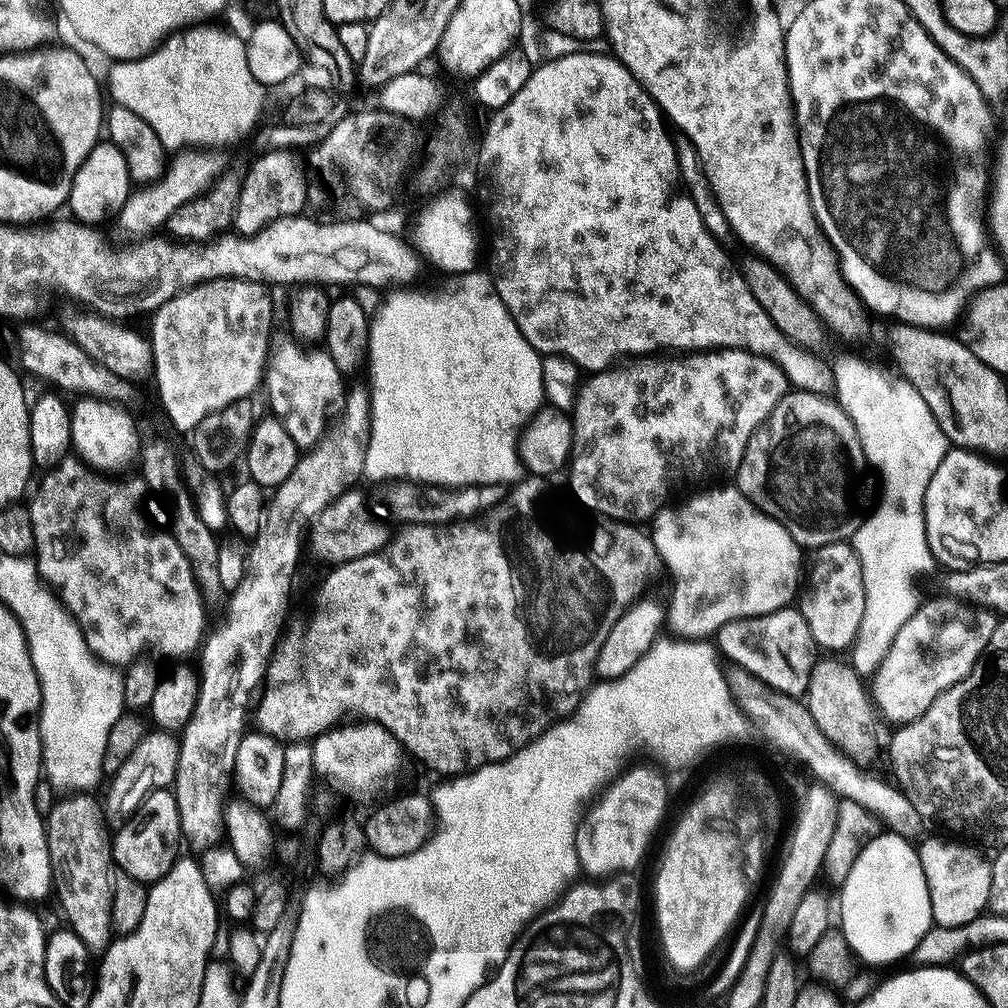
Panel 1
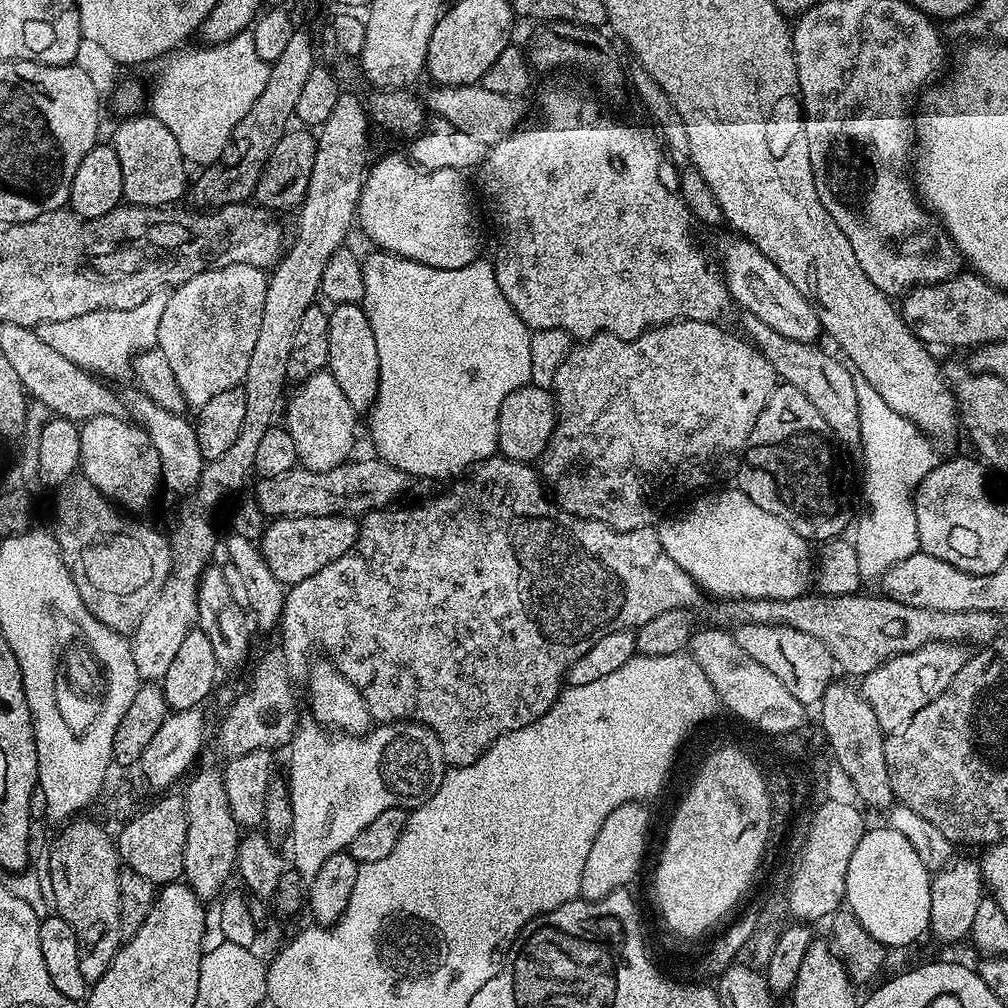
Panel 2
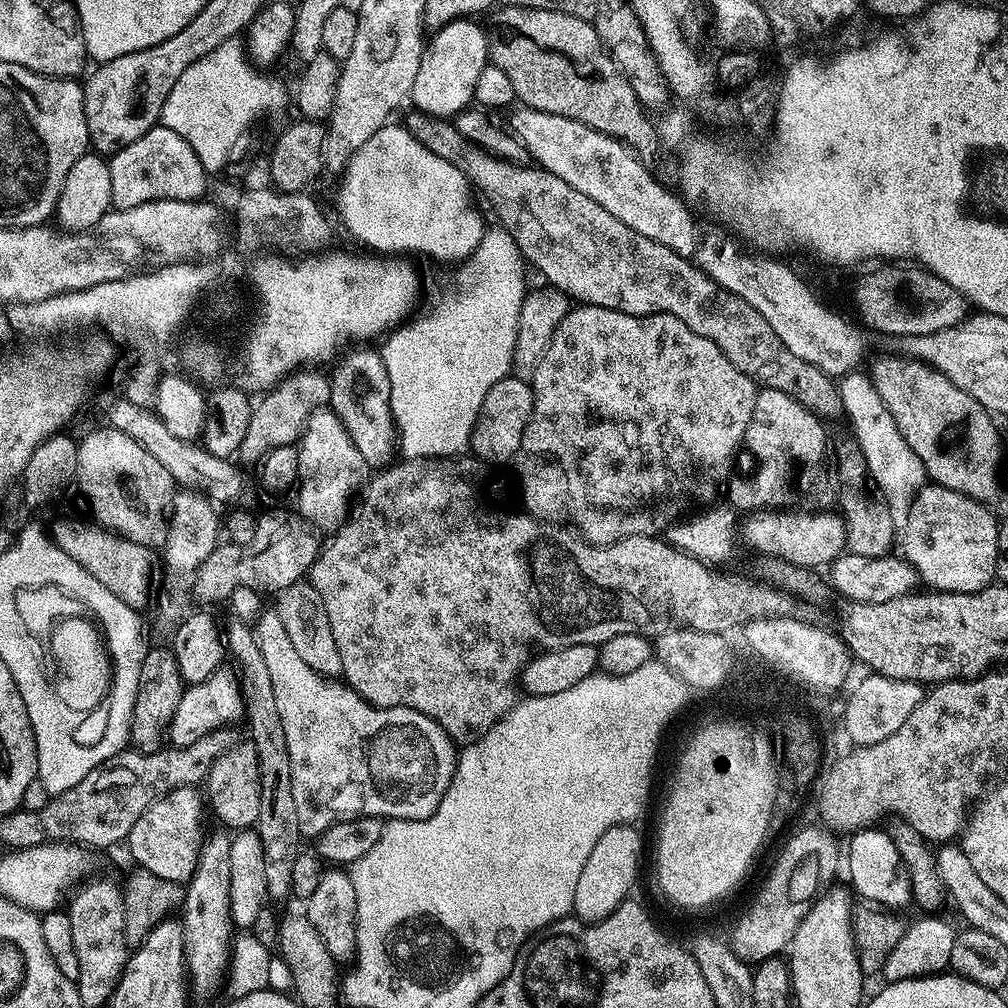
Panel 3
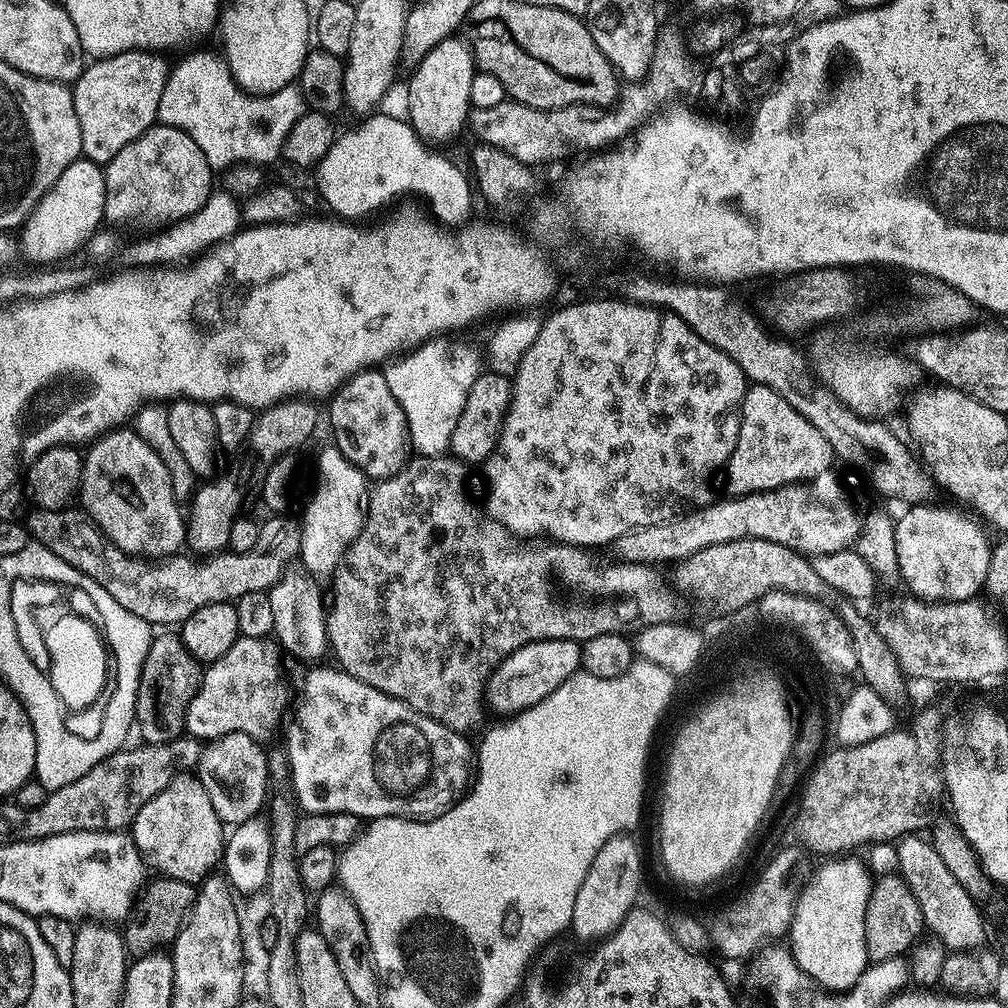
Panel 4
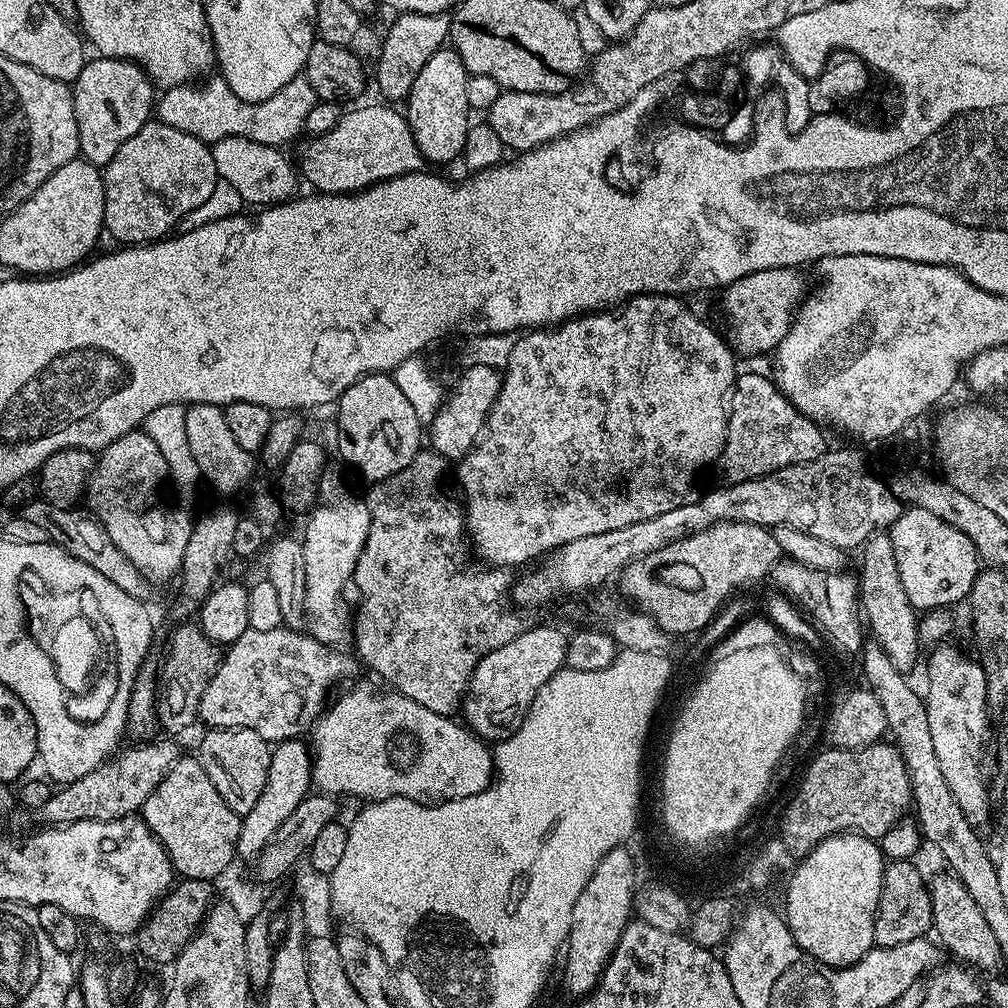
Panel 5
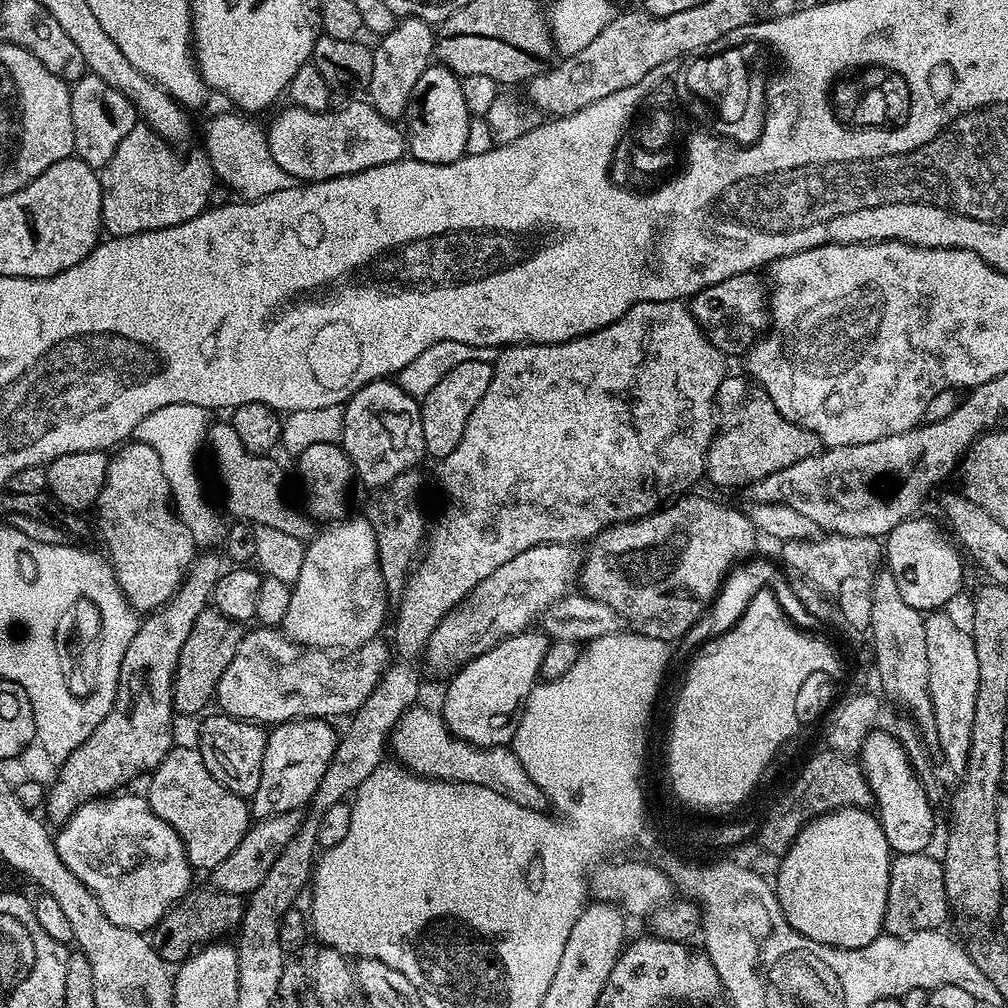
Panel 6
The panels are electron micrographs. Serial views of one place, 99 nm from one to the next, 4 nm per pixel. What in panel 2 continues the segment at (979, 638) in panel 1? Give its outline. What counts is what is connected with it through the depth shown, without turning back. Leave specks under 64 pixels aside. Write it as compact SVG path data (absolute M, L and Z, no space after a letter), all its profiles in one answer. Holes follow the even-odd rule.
M935 640L913 652L904 652L900 656L891 656L884 664L878 665L873 672L859 681L858 691L874 710L878 724L885 734L899 732L934 698L938 698L950 686L954 674L962 670L968 661L969 653L964 652L965 645L960 642L941 642Z

